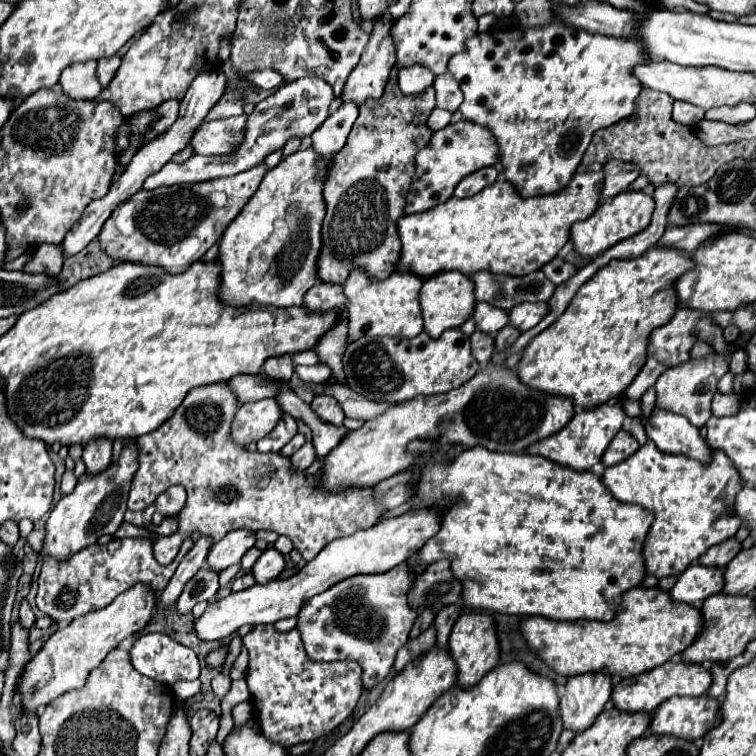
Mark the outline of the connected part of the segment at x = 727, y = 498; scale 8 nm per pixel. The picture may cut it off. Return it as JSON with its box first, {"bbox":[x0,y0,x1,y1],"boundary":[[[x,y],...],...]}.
{"bbox":[603,443,741,579],"boundary":[[[645,443],[639,447],[635,455],[625,459],[623,463],[617,463],[613,467],[605,467],[603,485],[609,487],[613,497],[621,503],[637,503],[643,505],[647,511],[655,515],[653,525],[649,527],[647,539],[643,543],[643,559],[645,559],[645,575],[655,575],[657,579],[669,577],[669,575],[681,575],[693,561],[697,561],[709,547],[723,543],[735,536],[737,529],[741,527],[741,519],[732,508],[733,499],[737,491],[741,489],[741,477],[729,463],[729,459],[723,455],[723,451],[713,449],[713,463],[701,465],[699,461],[687,459],[683,455],[667,455],[655,447],[655,443]]]}

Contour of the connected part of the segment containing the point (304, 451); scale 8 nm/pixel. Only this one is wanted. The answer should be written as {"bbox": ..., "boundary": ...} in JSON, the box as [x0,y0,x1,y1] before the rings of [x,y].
{"bbox":[289,441,315,471],"boundary":[[[307,441],[299,451],[295,451],[295,455],[289,457],[291,459],[291,469],[293,471],[303,471],[305,467],[309,467],[315,457],[313,457],[313,445]]]}

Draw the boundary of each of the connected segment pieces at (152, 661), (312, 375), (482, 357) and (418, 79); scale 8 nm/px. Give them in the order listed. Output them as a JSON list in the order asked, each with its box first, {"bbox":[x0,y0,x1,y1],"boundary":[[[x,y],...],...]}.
[{"bbox":[129,633,199,683],"boundary":[[[147,633],[129,649],[133,667],[159,683],[191,681],[199,677],[199,659],[185,645],[163,633]]]},{"bbox":[295,365,327,383],"boundary":[[[297,365],[297,367],[295,367],[295,373],[299,375],[301,381],[313,381],[313,383],[325,381],[325,377],[327,377],[327,369],[325,369],[323,365],[313,365],[313,367]]]},{"bbox":[471,331,493,365],"boundary":[[[475,331],[471,335],[471,353],[481,365],[485,365],[493,355],[493,337],[483,331]]]},{"bbox":[397,65,434,96],"boundary":[[[421,65],[401,69],[397,80],[401,92],[410,96],[423,93],[433,82],[434,74],[427,71],[427,68],[421,67]]]}]

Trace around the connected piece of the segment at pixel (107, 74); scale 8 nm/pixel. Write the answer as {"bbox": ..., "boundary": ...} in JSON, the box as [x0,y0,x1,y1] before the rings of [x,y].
{"bbox":[97,55,121,87],"boundary":[[[119,55],[99,59],[99,63],[97,63],[97,75],[99,75],[99,83],[101,83],[101,87],[107,87],[107,83],[113,79],[115,71],[119,69],[119,65],[121,65]]]}

